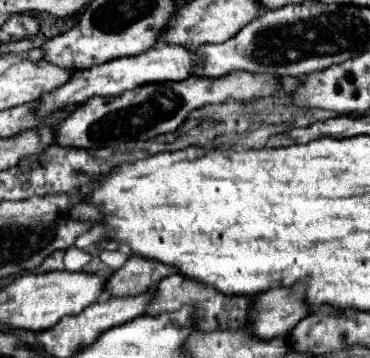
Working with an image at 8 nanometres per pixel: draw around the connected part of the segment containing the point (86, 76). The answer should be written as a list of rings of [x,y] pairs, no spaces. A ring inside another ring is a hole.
[[[157,43],[155,49],[149,49],[141,55],[119,57],[109,63],[101,63],[91,69],[77,71],[63,87],[41,97],[39,115],[51,115],[57,109],[63,109],[67,103],[85,103],[87,99],[91,99],[95,95],[101,95],[101,97],[121,95],[123,91],[129,91],[129,89],[135,89],[135,87],[147,85],[147,83],[183,81],[189,75],[193,75],[193,73],[189,73],[189,69],[193,69],[193,65],[201,65],[201,57],[197,57],[197,51],[187,49],[183,45],[179,47],[179,45],[169,45],[169,43]]]

